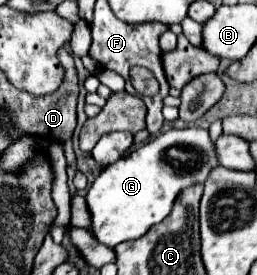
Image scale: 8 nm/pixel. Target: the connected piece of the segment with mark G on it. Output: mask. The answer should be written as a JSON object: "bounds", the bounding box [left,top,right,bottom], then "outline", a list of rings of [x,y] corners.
{"bounds":[86,127,216,247],"outline":[[[188,127],[182,131],[170,129],[168,133],[158,135],[126,155],[126,159],[102,169],[102,173],[94,179],[86,193],[86,205],[92,221],[90,235],[106,247],[138,239],[148,231],[148,227],[160,223],[168,215],[176,195],[184,187],[204,183],[208,171],[216,165],[214,143],[210,141],[208,131]]]}

